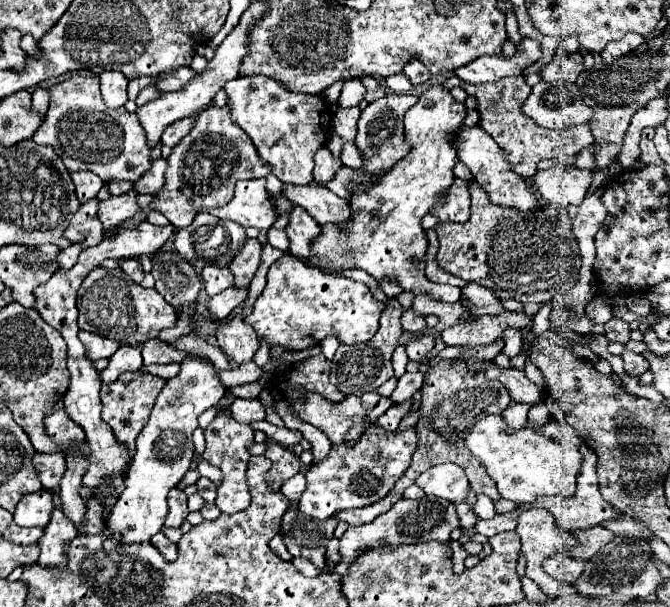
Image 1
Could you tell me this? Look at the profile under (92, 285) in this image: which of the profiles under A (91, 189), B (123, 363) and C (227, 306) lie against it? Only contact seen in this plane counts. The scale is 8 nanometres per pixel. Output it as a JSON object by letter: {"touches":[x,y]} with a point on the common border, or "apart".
{"A":"apart","B":{"touches":[131,345]},"C":"apart"}

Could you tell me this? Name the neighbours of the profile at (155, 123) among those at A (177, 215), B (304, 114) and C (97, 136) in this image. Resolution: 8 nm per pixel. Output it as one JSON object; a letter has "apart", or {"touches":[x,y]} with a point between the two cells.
{"A":{"touches":[202,108]},"B":{"touches":[230,79]},"C":{"touches":[143,130]}}

